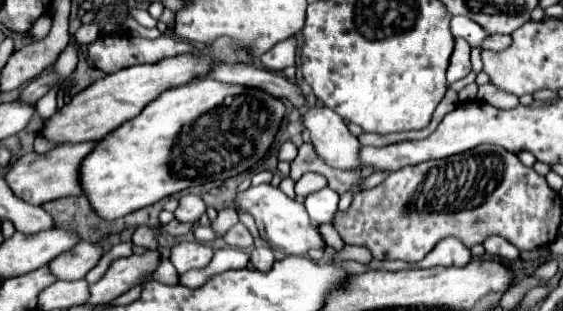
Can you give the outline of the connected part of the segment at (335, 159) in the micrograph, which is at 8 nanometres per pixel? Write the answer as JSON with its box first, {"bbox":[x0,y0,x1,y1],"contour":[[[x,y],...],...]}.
{"bbox":[303,108,361,170],"contour":[[[309,108],[303,124],[311,132],[311,142],[325,164],[339,170],[357,170],[361,166],[361,142],[353,136],[339,114],[329,108]]]}

